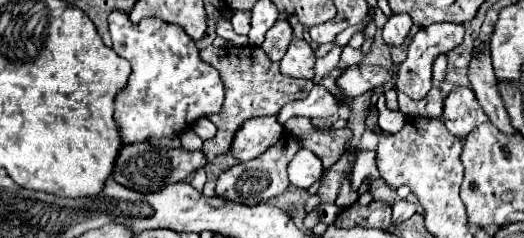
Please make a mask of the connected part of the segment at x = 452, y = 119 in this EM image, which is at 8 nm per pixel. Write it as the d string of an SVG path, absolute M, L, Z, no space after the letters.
M454 87L444 99L442 121L452 135L464 139L476 125L488 121L488 117L480 111L476 95L470 87Z

